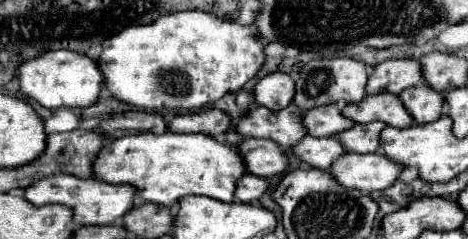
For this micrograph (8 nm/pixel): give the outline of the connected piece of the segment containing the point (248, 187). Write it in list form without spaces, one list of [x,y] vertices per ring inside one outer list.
[[[244,174],[240,178],[240,182],[236,182],[236,192],[234,198],[244,202],[244,204],[256,204],[258,198],[266,192],[268,182],[264,178],[252,176],[252,174]]]

